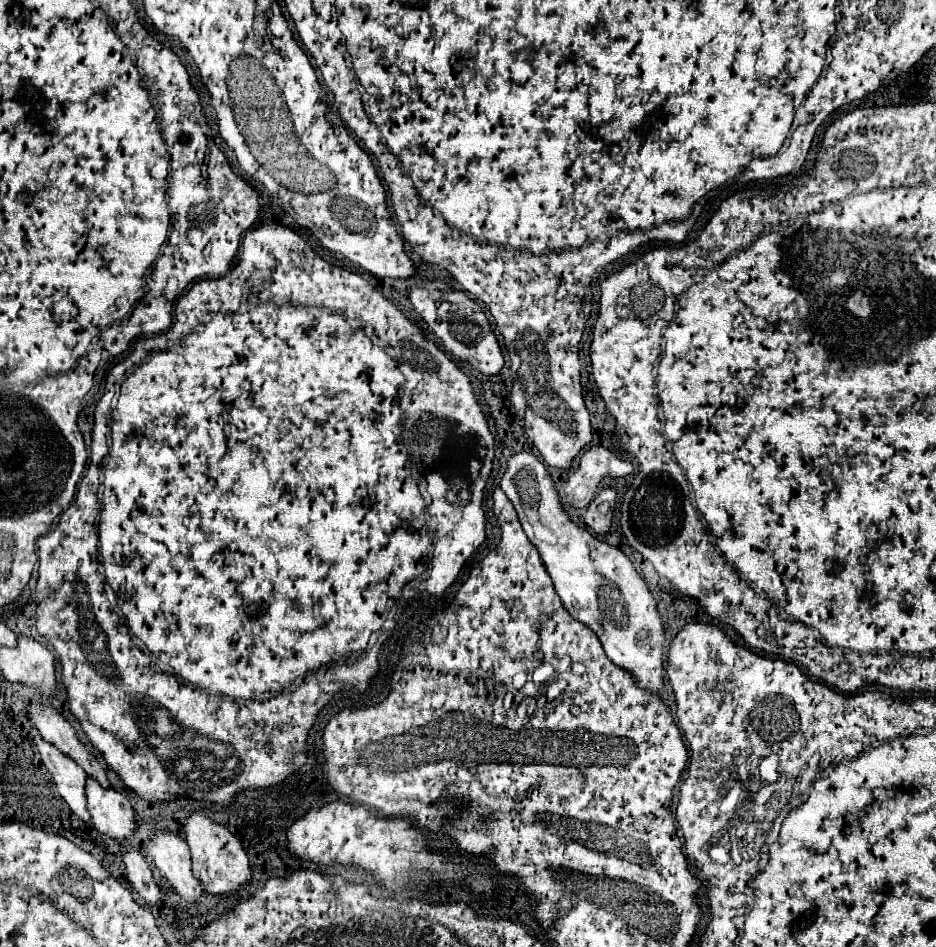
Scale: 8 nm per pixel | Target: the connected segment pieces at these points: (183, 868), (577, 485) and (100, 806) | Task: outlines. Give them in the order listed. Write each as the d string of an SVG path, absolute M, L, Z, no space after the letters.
M156 831L152 843L144 849L148 859L158 867L162 877L170 881L174 891L188 903L196 903L204 893L204 887L192 873L188 843L170 831Z
M594 445L582 453L580 467L570 475L568 485L564 487L562 501L566 507L582 509L606 483L630 475L632 469L632 463L618 459L602 445Z
M88 777L86 797L94 829L114 841L134 837L136 815L126 795L114 789L102 789L100 785L96 785L96 781L92 781L92 777Z

